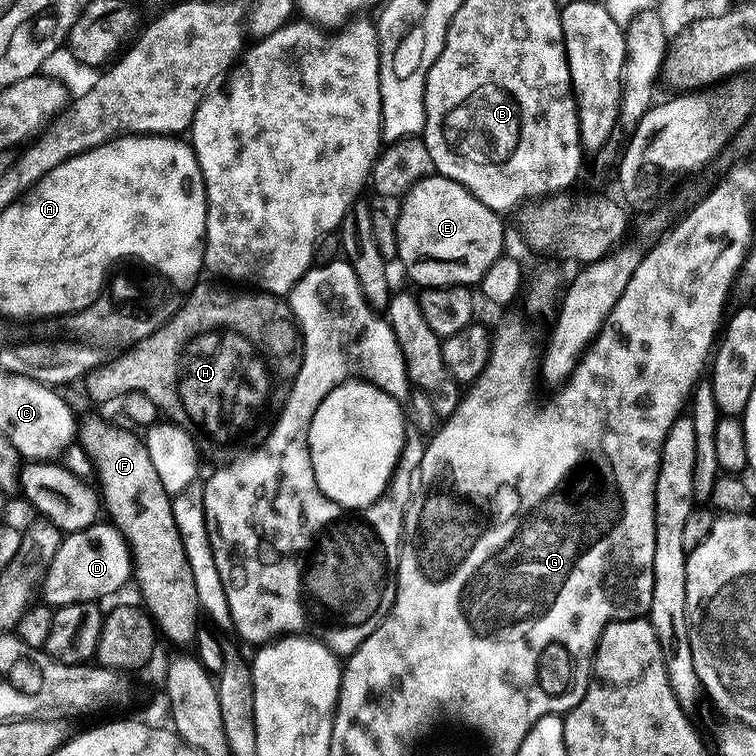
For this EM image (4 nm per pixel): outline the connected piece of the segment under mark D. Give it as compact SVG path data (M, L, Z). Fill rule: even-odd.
M97 522L80 532L67 533L61 539L62 552L62 604L103 601L103 596L112 596L128 579L134 576L134 552L120 529L111 522Z

